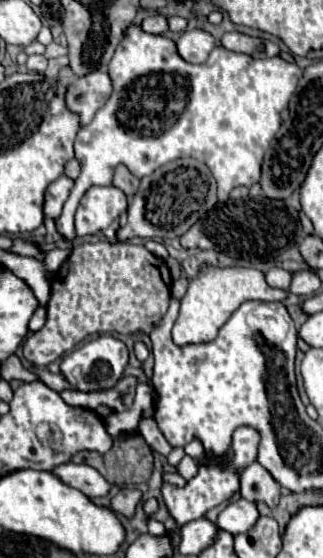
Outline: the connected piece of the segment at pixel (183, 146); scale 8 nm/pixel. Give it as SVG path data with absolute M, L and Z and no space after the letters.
M129 25L129 27L123 31L123 39L121 39L121 43L117 45L115 55L113 55L111 61L109 61L109 77L111 77L111 81L113 81L113 93L111 93L111 97L109 97L107 103L97 111L97 115L93 117L93 121L91 121L89 125L81 127L79 133L77 133L77 139L75 139L75 157L77 157L79 163L81 163L81 175L75 179L75 187L73 187L69 199L67 199L65 205L63 205L61 215L55 219L55 227L57 227L57 231L63 235L63 239L67 241L69 247L73 245L73 239L75 239L73 215L75 215L75 209L77 209L77 205L79 205L79 199L83 197L83 193L85 193L91 185L111 185L113 171L115 171L115 167L119 167L119 165L125 165L137 179L143 179L145 175L153 173L153 171L159 169L161 165L165 165L165 163L169 163L169 161L175 161L175 159L179 159L179 157L193 157L193 159L199 159L199 161L203 161L203 163L211 169L211 173L213 173L213 177L215 177L215 181L217 181L219 201L227 201L229 191L231 191L233 187L239 187L239 185L251 187L253 183L257 183L259 177L261 177L261 161L263 161L263 155L265 155L265 151L267 151L267 147L269 147L269 143L271 143L271 139L273 139L275 133L279 131L281 111L287 107L291 95L295 93L295 85L297 85L297 81L299 81L299 77L301 77L301 69L299 69L295 63L283 61L281 57L253 59L253 57L243 55L243 53L227 51L225 47L215 47L215 49L211 51L211 55L207 57L205 63L201 63L201 65L189 65L189 63L185 63L185 61L179 57L177 47L175 47L175 43L173 43L171 39L145 33L145 31L141 29L141 25Z

